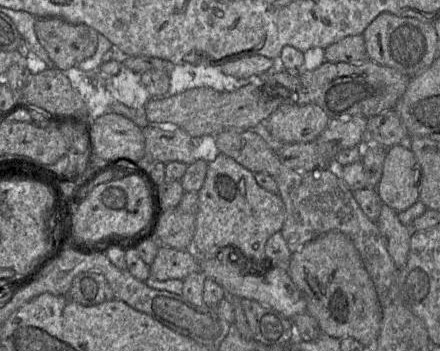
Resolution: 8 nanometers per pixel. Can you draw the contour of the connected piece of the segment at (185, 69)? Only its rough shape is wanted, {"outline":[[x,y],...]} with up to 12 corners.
{"outline":[[171,65],[168,95],[207,87],[232,92],[260,78],[225,75],[219,65]]}

